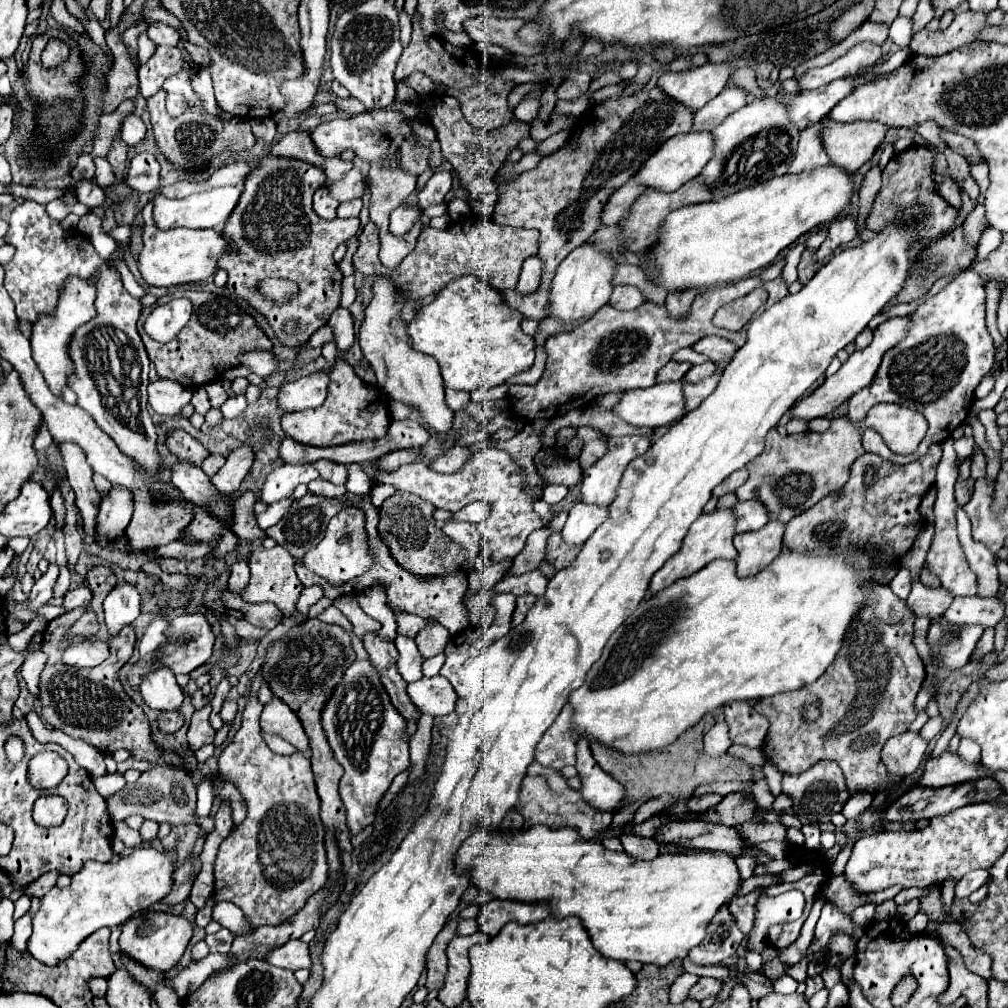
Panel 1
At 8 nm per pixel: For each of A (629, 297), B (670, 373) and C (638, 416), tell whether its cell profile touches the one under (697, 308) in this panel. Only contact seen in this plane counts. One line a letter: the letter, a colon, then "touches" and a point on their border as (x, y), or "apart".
A: touches (626, 310)
B: touches (660, 369)
C: touches (640, 387)

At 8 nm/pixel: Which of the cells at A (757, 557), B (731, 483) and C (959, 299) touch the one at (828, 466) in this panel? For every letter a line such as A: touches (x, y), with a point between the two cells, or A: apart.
A: touches (779, 521)
B: touches (745, 480)
C: touches (858, 432)

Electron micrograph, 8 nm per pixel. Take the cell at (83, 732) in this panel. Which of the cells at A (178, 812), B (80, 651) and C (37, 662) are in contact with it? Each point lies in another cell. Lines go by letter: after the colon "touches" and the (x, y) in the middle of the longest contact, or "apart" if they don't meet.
A: touches (168, 764)
B: touches (85, 666)
C: touches (41, 672)

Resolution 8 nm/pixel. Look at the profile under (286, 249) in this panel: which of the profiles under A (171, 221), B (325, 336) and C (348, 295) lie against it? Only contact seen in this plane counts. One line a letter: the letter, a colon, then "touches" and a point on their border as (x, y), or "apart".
A: touches (233, 209)
B: touches (314, 332)
C: touches (340, 291)

